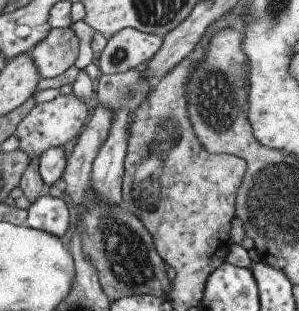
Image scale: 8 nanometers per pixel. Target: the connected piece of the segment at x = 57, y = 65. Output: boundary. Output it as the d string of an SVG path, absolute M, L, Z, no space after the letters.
M53 28L29 51L41 78L55 77L74 65L78 54L78 39L70 28Z

